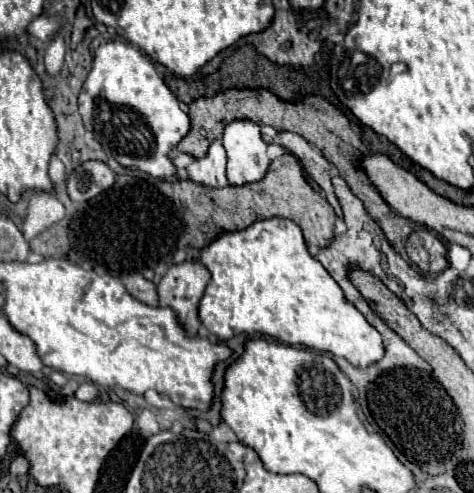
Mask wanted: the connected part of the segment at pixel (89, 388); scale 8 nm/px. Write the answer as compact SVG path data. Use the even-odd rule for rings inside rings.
M84 382L80 384L80 388L76 390L76 398L82 402L100 402L100 390L96 384L92 382Z

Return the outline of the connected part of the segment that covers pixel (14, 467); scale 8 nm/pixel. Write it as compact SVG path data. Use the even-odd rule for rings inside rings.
M18 456L18 458L14 458L14 460L12 460L12 464L10 464L8 472L10 472L10 474L14 474L14 476L22 476L22 474L28 474L28 468L30 468L28 460L26 460L24 456Z

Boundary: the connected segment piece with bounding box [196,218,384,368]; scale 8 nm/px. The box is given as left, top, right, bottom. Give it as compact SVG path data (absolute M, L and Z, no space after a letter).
M268 218L256 220L244 230L222 232L208 246L200 248L196 262L204 264L212 276L198 306L200 322L210 330L212 336L228 340L238 334L268 334L286 344L302 344L314 350L344 356L362 368L382 358L384 350L380 332L372 328L350 302L344 300L340 286L332 280L324 266L308 254L302 230L296 222L286 218Z

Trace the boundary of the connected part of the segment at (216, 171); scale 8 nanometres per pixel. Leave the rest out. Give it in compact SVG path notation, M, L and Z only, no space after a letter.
M214 140L208 146L208 152L204 158L196 158L188 168L190 180L204 184L204 186L226 186L226 152L220 140Z

